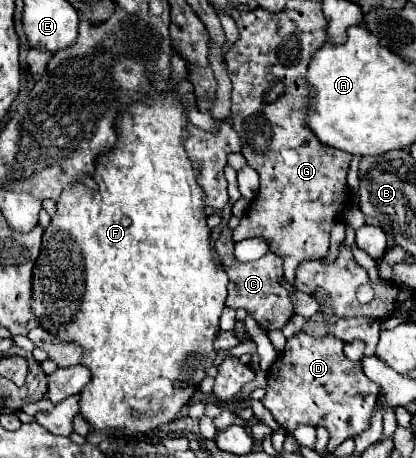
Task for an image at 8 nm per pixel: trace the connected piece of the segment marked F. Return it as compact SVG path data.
M167 93L163 101L151 103L151 105L135 105L129 107L129 111L119 119L117 127L121 131L117 149L109 151L109 155L103 155L103 159L97 161L97 171L93 173L95 183L99 185L97 191L89 191L83 185L75 185L71 189L65 189L57 201L57 213L51 219L51 225L43 233L43 247L33 267L33 295L31 295L31 309L37 315L41 327L61 339L63 343L79 343L83 347L81 365L85 365L91 371L91 381L81 391L79 399L79 413L81 417L91 425L95 431L109 431L111 439L123 437L123 435L135 435L135 433L147 433L153 427L159 427L163 423L175 421L177 413L191 401L193 393L197 391L199 383L205 379L207 369L213 367L215 361L215 349L213 343L219 335L219 317L225 309L225 297L227 297L227 275L223 267L215 261L213 251L209 247L211 229L205 223L203 213L203 191L197 185L197 171L189 163L189 157L183 149L183 137L185 137L185 123L187 113L177 103L177 99Z

